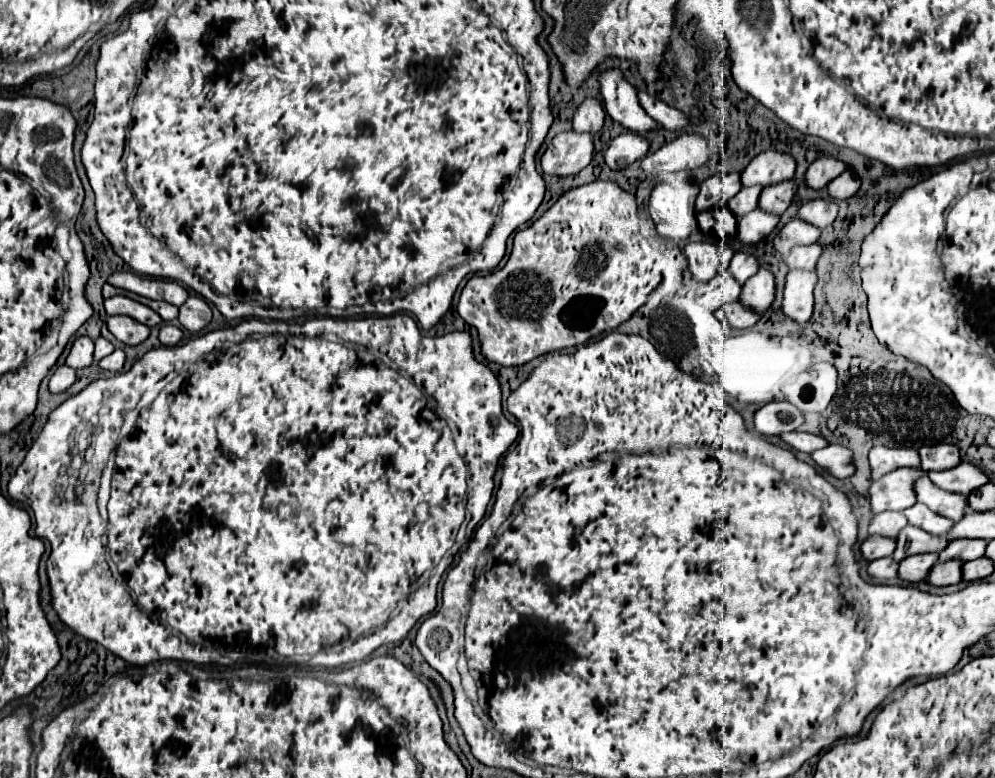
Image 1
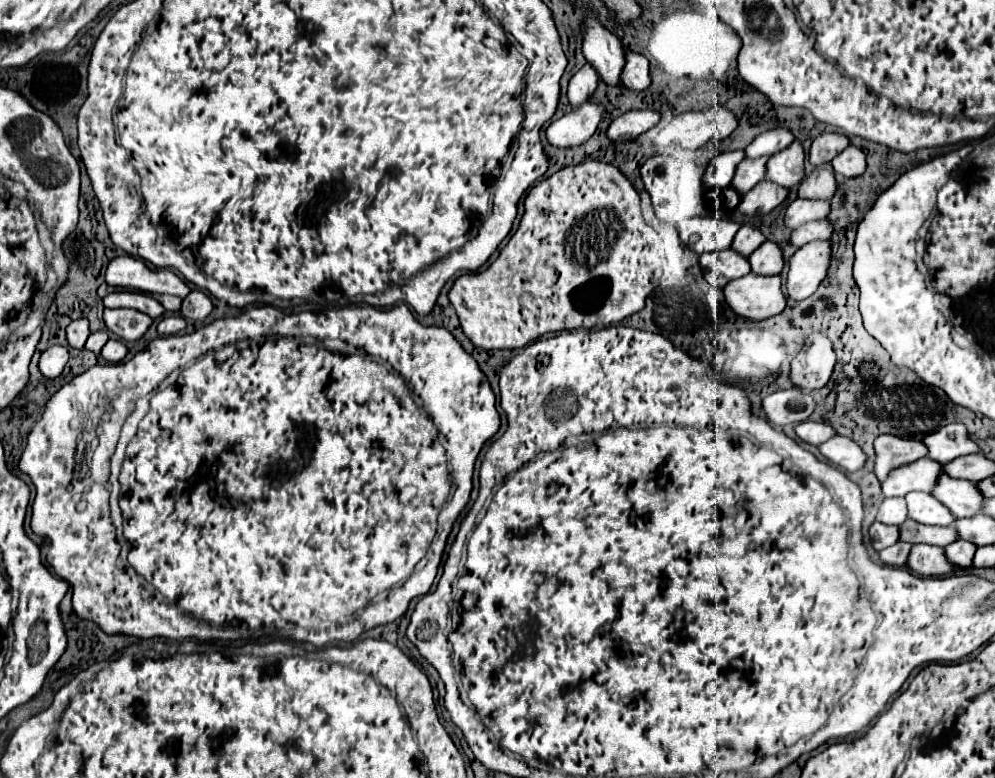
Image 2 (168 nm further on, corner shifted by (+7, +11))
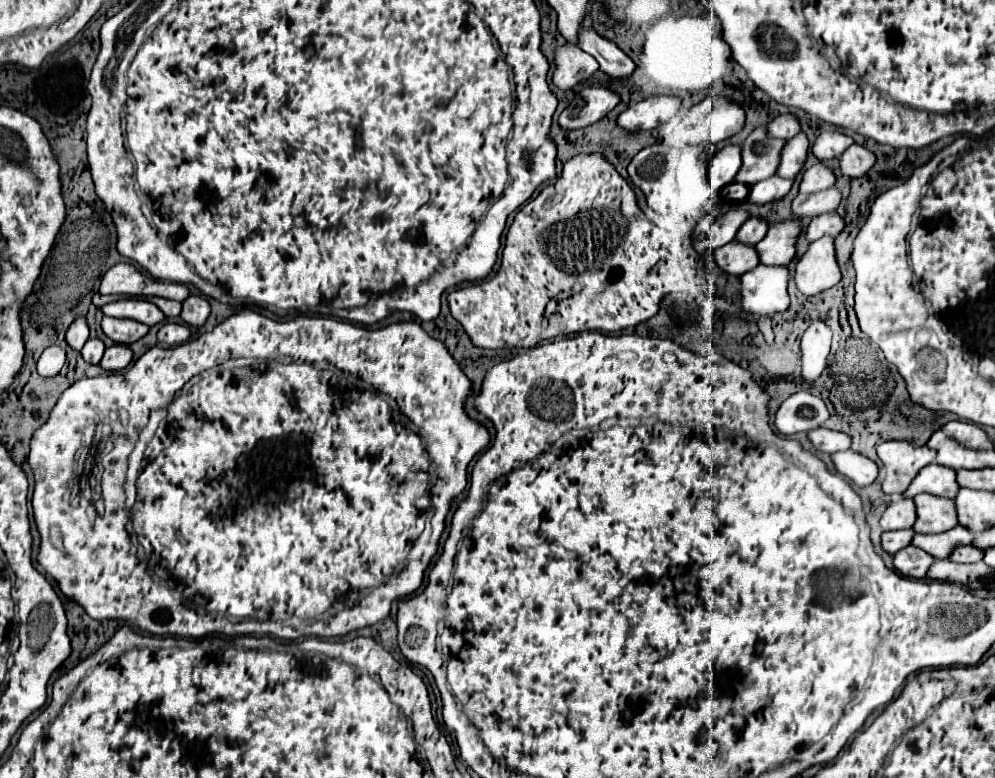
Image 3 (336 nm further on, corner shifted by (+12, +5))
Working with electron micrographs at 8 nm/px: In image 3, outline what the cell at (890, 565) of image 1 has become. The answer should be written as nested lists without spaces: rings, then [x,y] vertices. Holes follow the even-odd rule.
[[[908,545],[902,551],[892,555],[892,563],[894,567],[904,575],[904,577],[912,577],[912,579],[922,579],[930,567],[930,563],[934,561],[932,555],[928,555],[926,551]]]

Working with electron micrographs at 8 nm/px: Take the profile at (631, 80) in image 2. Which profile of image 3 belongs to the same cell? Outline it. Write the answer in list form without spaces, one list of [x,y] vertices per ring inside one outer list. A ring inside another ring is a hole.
[[[586,19],[582,33],[580,33],[580,49],[590,53],[598,63],[600,69],[612,79],[626,79],[636,71],[636,63],[630,55],[626,55],[616,43],[600,37],[592,29],[592,21]]]

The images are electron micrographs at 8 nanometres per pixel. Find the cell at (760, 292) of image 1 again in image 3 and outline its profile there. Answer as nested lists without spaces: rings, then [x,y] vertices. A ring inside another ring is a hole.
[[[784,221],[772,225],[766,237],[756,245],[762,265],[788,265],[796,253],[796,239],[800,235],[800,221]]]

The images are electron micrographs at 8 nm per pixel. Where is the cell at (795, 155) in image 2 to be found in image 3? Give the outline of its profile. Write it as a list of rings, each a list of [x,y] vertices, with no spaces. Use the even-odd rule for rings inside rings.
[[[798,133],[794,139],[790,139],[782,153],[780,153],[780,165],[776,175],[782,179],[794,179],[798,171],[802,169],[808,155],[808,139],[804,133]]]

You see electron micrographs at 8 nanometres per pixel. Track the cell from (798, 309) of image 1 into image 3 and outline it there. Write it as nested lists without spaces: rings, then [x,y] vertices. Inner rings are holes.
[[[822,237],[810,243],[808,251],[796,263],[796,287],[802,295],[818,295],[840,281],[840,269],[834,257],[834,239]]]

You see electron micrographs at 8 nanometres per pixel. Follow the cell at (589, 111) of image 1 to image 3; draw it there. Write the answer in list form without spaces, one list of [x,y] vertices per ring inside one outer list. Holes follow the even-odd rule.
[[[566,43],[564,47],[556,49],[552,81],[558,89],[570,91],[578,83],[590,79],[598,69],[598,61],[590,53],[584,53],[580,47]]]

